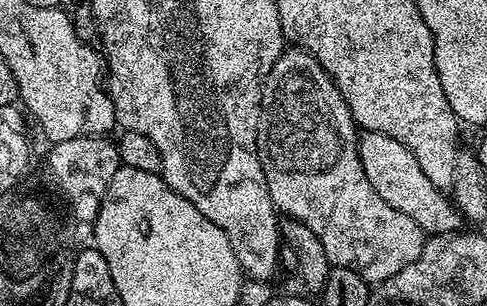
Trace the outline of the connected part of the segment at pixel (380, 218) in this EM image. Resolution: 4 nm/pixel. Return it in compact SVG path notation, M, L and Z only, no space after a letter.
M301 49L283 50L276 65L272 65L272 69L266 74L262 84L262 106L258 108L258 156L264 169L264 177L268 181L268 193L272 197L275 208L283 216L298 219L312 229L313 233L316 233L316 237L324 245L324 251L331 265L350 267L367 283L381 285L388 277L400 273L400 269L404 269L404 265L412 265L412 261L416 261L416 257L420 257L424 233L420 229L420 225L416 225L416 221L412 221L412 217L404 217L404 213L400 213L400 209L392 209L392 205L388 205L388 201L384 201L384 197L380 197L380 193L376 193L376 189L372 189L368 177L364 177L364 165L360 165L360 153L358 152L359 134L360 128L354 122L340 89L336 89L336 85L330 80L329 73L320 65L320 61L316 61L316 57L312 57L307 51Z

